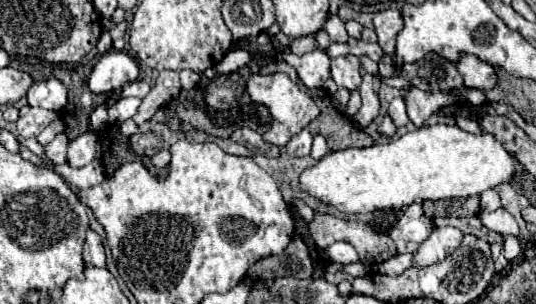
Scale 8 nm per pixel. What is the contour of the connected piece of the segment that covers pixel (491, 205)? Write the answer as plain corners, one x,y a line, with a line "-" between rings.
489,189
481,195
481,209
483,211
495,211
501,207
501,199
499,199
499,193
495,189

